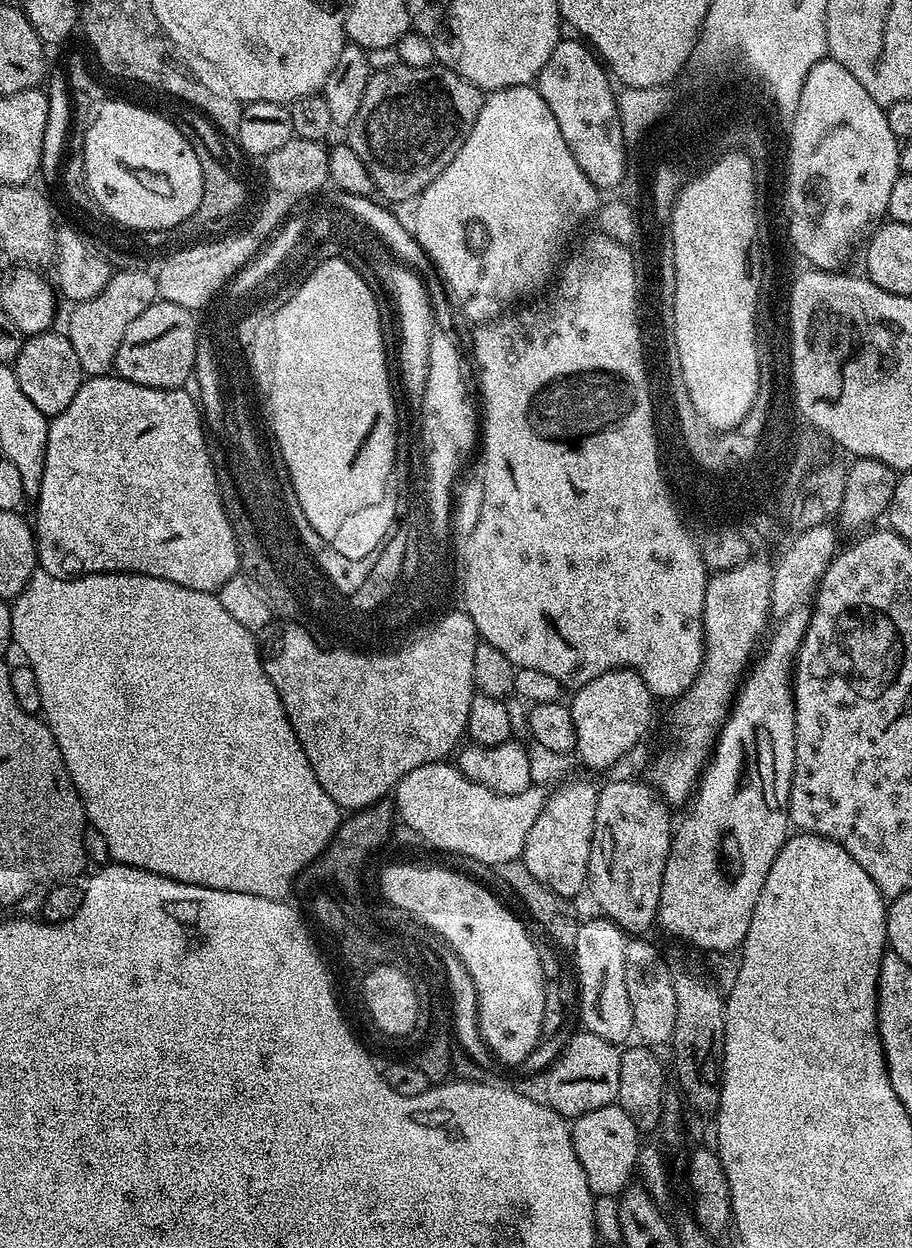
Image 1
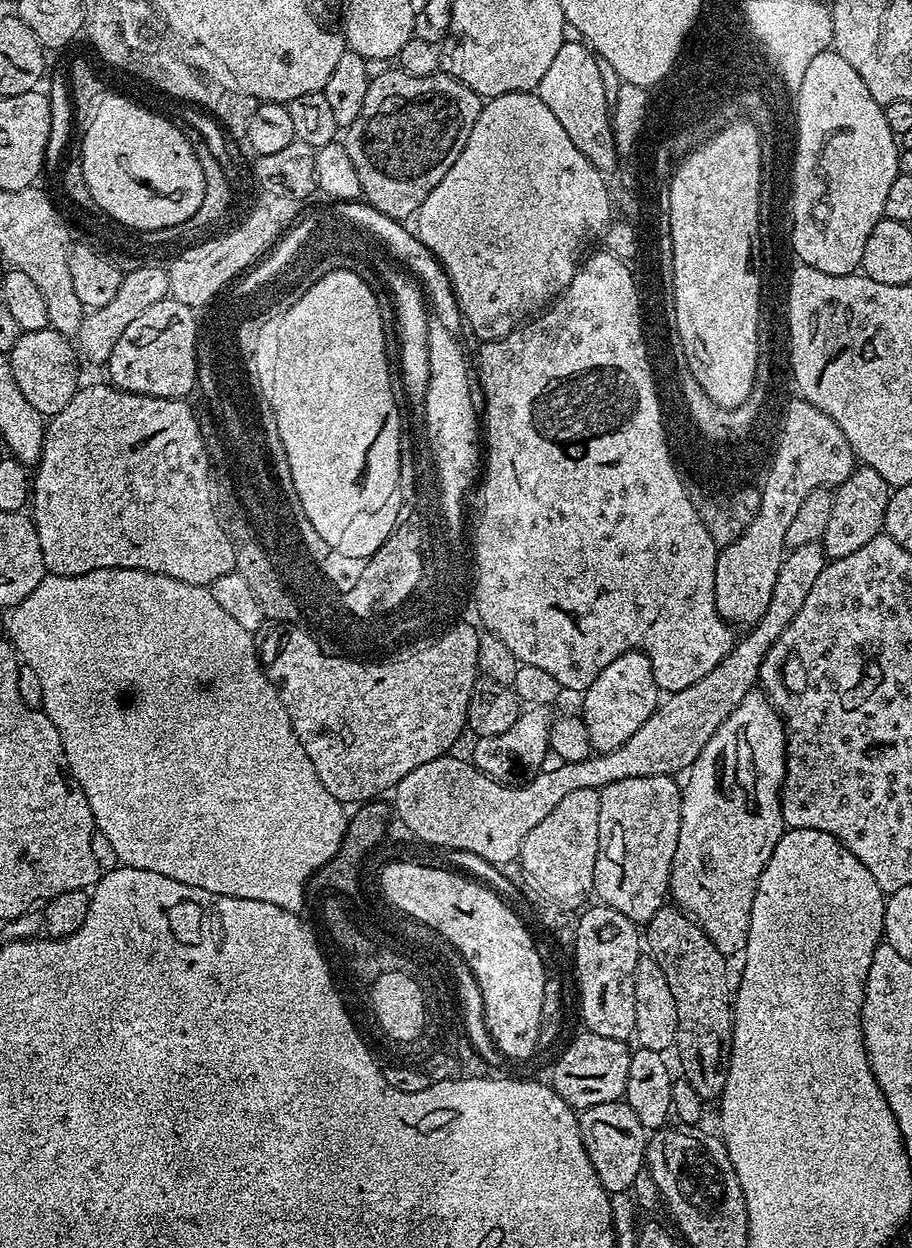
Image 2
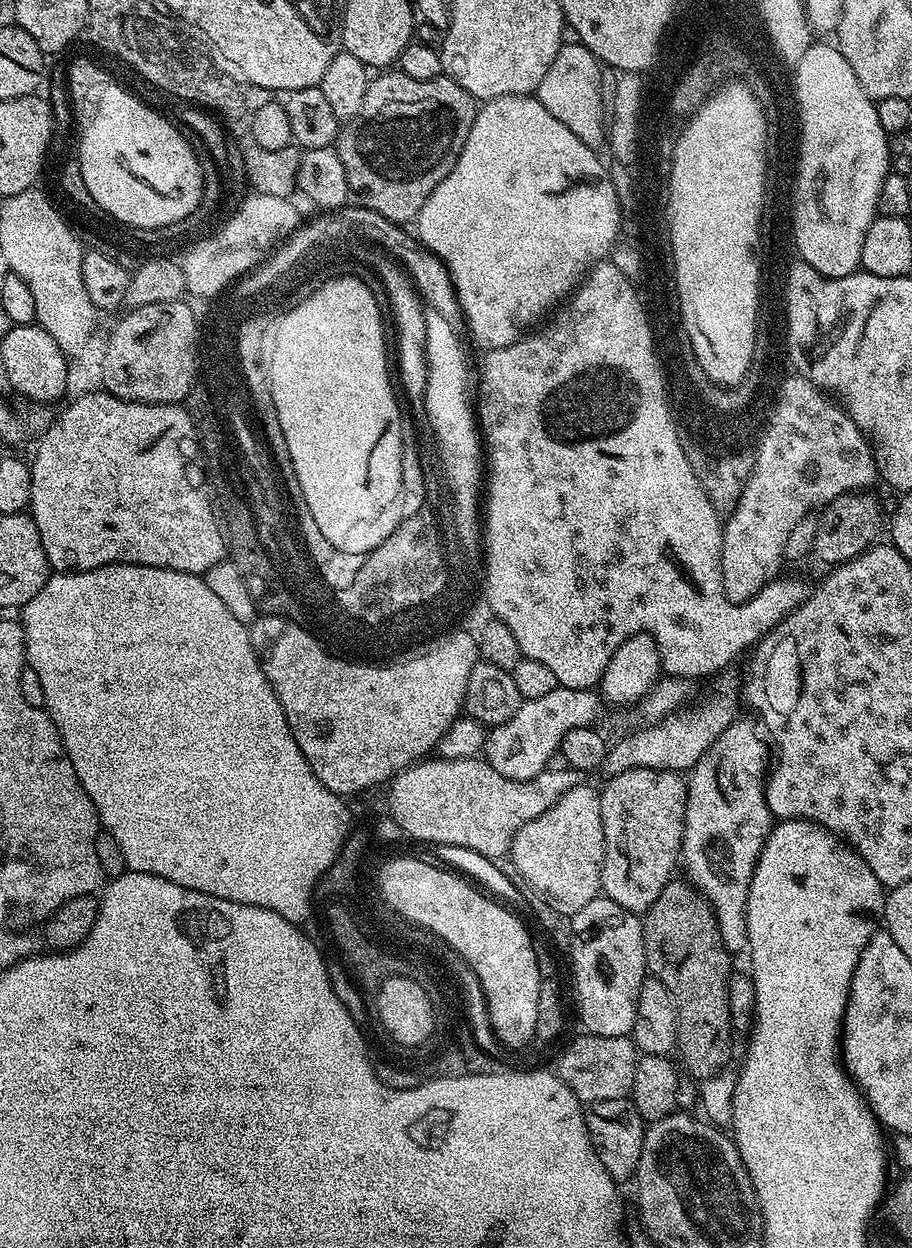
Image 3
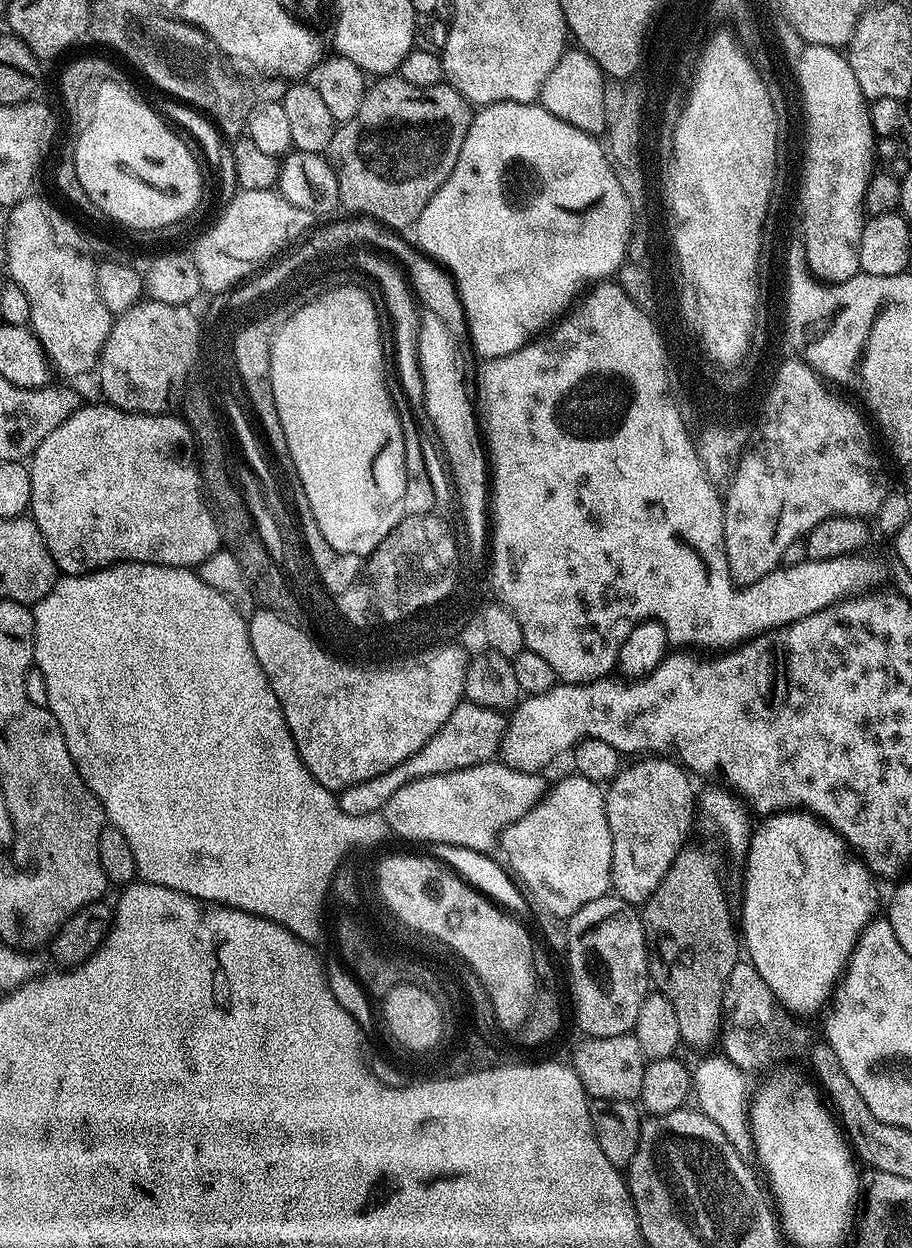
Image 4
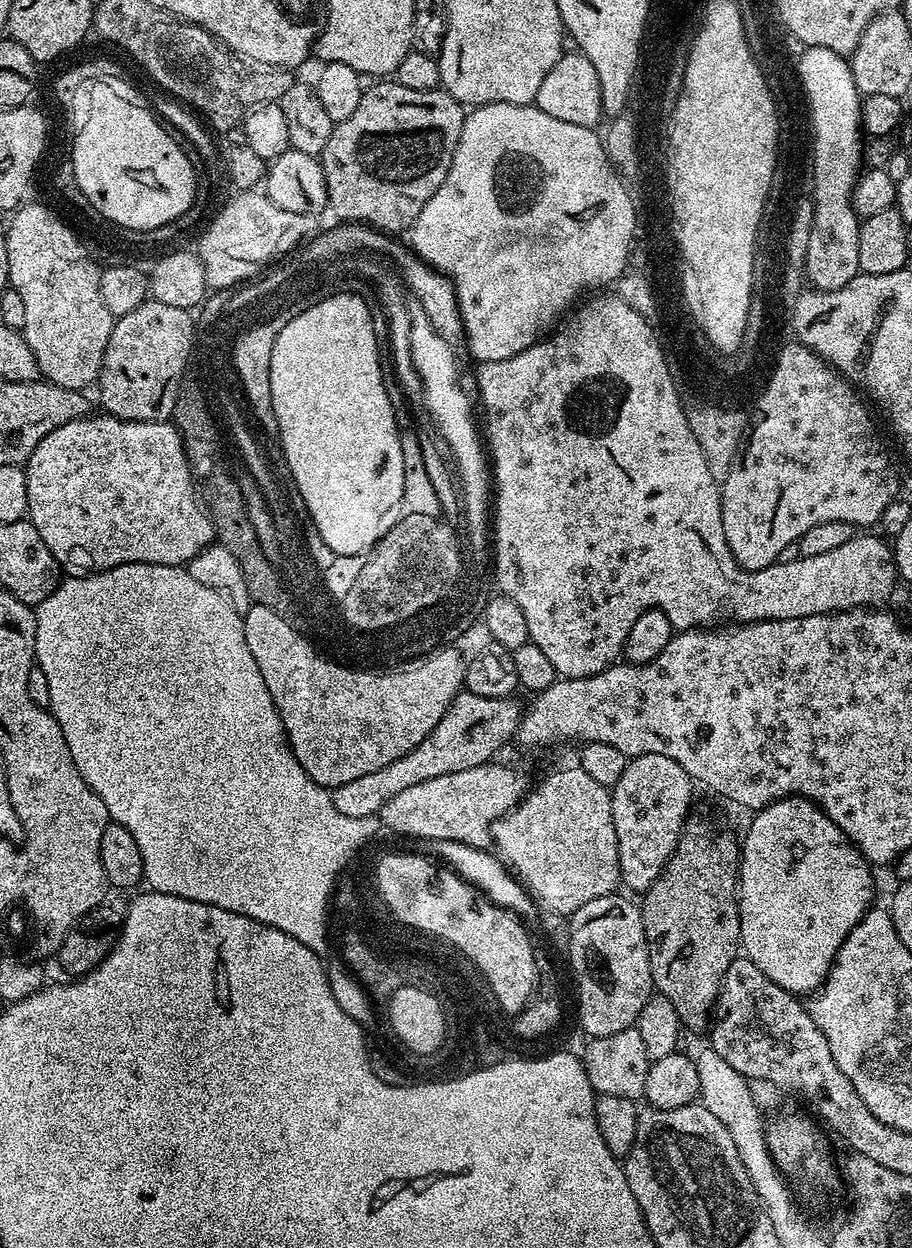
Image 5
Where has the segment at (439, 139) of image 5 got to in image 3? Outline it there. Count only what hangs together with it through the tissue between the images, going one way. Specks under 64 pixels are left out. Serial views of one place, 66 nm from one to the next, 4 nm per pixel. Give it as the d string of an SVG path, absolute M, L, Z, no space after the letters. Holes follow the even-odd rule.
M388 70L377 81L368 83L366 99L358 114L340 129L334 145L342 166L346 166L349 189L360 195L363 207L382 214L390 222L404 226L420 215L426 198L450 174L462 146L476 121L478 101L469 92L462 90L458 82L449 76L430 78L430 82L418 82L418 78L406 78L399 70Z

